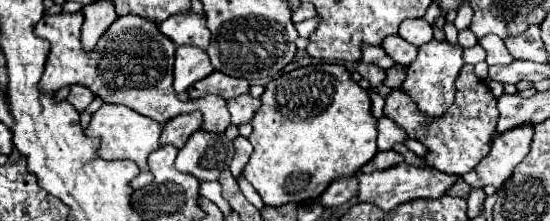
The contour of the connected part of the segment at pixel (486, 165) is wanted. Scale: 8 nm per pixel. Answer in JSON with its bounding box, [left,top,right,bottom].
[463,127,533,187]

